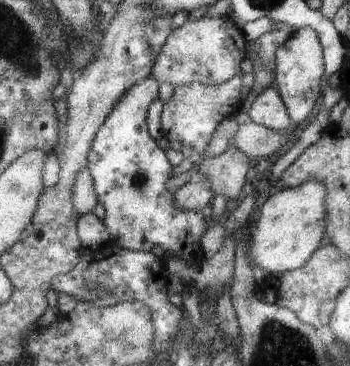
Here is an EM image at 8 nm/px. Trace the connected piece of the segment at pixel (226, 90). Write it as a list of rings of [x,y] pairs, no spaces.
[[[235,78],[216,85],[193,83],[174,88],[171,98],[164,104],[161,114],[161,131],[168,142],[180,142],[193,147],[193,152],[203,154],[211,146],[217,126],[228,116],[238,116],[242,107],[243,78]]]

